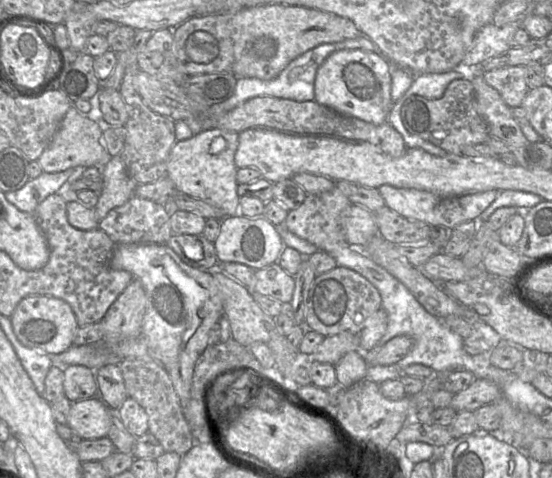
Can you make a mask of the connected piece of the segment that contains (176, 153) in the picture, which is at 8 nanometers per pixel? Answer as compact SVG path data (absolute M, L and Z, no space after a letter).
M210 128L189 139L176 141L166 164L166 175L179 192L204 200L217 207L224 216L239 212L238 182L234 157L238 147L238 133L219 128Z

